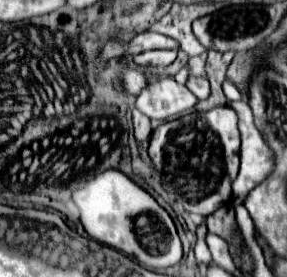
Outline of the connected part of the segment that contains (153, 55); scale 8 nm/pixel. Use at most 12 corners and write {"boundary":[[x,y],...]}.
{"boundary":[[146,51],[134,57],[138,67],[166,67],[176,51]]}

